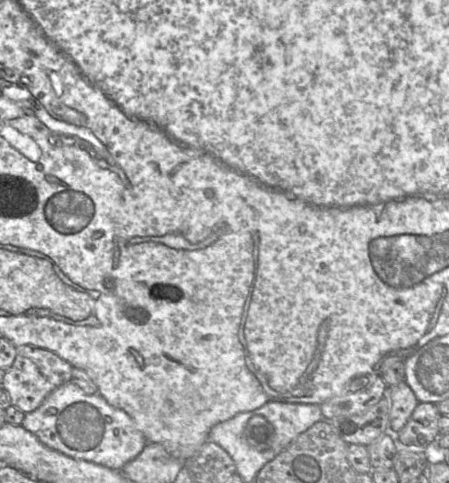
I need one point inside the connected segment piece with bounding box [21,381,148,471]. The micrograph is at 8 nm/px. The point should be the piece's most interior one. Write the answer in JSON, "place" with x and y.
{"place":[85,427]}

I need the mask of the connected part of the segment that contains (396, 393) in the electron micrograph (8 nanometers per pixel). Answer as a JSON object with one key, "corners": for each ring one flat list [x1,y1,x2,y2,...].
{"corners":[[405,381,387,386,386,395,391,402,389,432,397,434,405,426,419,401]]}

